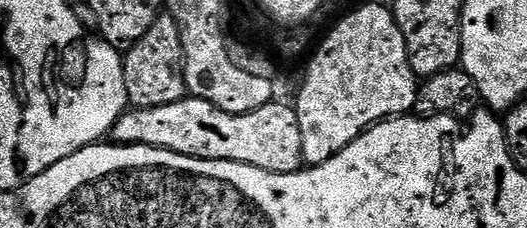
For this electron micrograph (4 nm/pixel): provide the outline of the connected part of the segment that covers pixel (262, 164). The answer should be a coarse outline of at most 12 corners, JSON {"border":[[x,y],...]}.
{"border":[[193,97],[127,109],[119,147],[277,175],[304,163],[298,112],[243,115]]}

